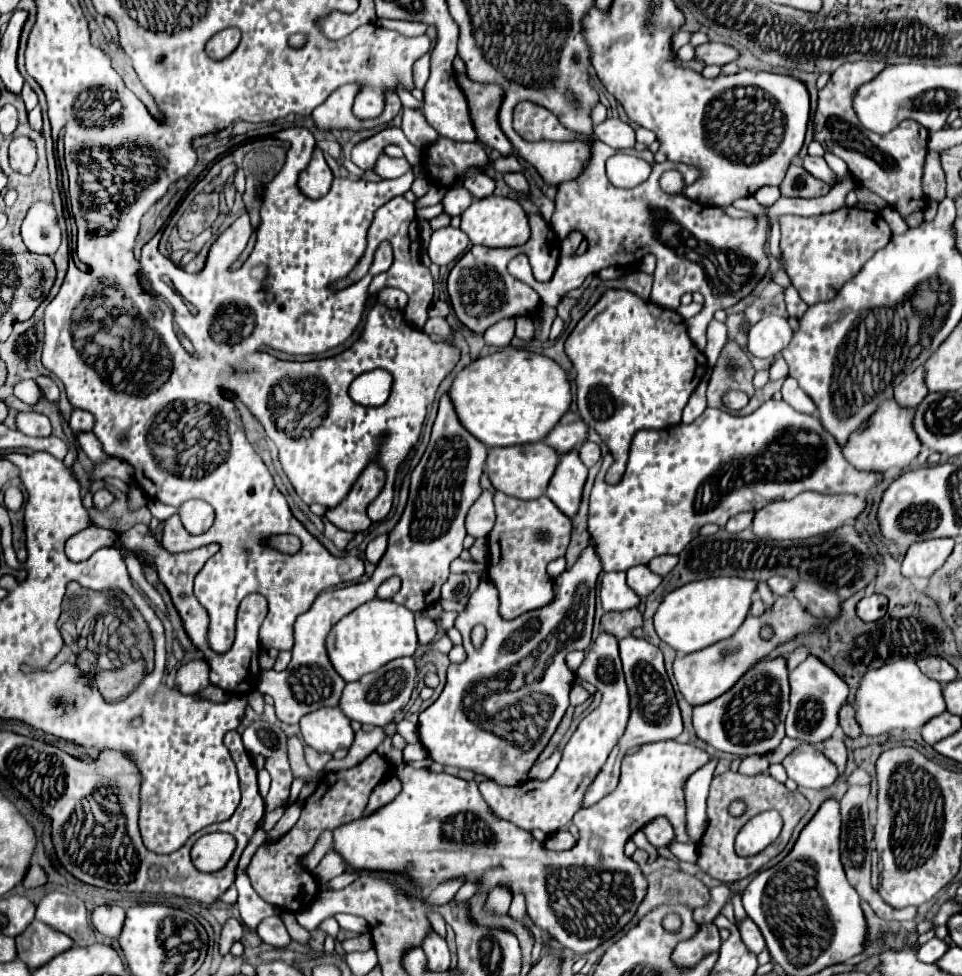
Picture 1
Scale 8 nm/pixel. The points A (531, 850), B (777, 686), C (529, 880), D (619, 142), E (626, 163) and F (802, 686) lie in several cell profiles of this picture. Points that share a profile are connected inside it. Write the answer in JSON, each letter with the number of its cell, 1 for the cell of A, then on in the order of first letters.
{"A":1,"B":2,"C":1,"D":3,"E":4,"F":5}

